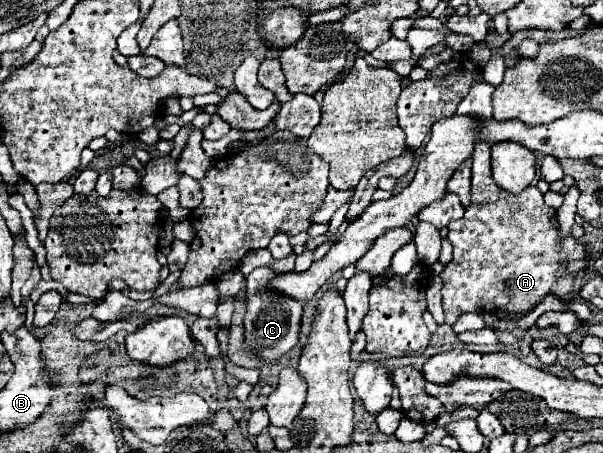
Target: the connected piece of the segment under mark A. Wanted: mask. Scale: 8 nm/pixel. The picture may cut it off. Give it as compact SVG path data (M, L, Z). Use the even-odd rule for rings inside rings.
M478 143L472 159L472 201L462 219L448 223L454 257L440 273L444 281L442 307L446 323L454 325L454 321L468 311L528 313L548 291L568 301L574 275L586 267L584 247L576 243L574 237L560 241L556 211L546 207L538 187L530 185L520 195L514 195L494 183L488 143ZM562 259L568 261L568 267L558 279L556 271Z

